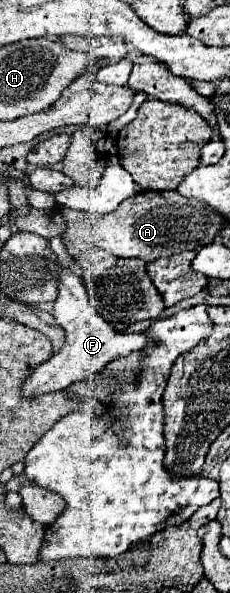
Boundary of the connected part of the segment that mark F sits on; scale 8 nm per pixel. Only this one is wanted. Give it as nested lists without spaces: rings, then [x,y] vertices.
[[[59,263],[59,297],[53,303],[53,317],[57,325],[65,329],[67,341],[59,353],[55,353],[49,361],[41,363],[37,371],[33,371],[27,377],[23,385],[23,397],[37,397],[57,389],[65,389],[79,379],[87,379],[99,373],[111,361],[127,357],[135,351],[143,351],[145,347],[149,347],[149,343],[153,343],[153,339],[147,339],[143,333],[119,333],[109,323],[99,323],[101,317],[97,315],[97,311],[93,311],[93,305],[89,303],[89,295],[85,291],[81,277],[75,275],[71,269],[61,267],[61,263]]]

